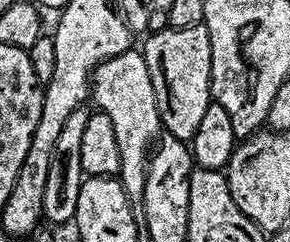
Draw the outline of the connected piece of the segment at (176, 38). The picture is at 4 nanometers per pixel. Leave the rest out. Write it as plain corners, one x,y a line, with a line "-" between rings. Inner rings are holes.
202,24
164,29
156,34
148,33
147,43
141,46
141,52
145,56
145,64
149,64
149,80
153,80
162,129
174,138
190,143
205,117
205,108
209,108
213,101
209,32

